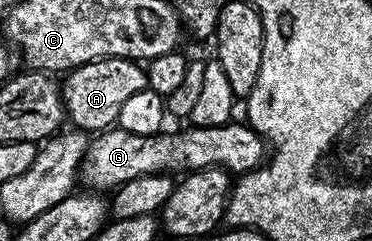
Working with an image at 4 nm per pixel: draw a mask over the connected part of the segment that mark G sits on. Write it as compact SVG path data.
M232 121L225 125L216 127L196 127L188 126L188 131L183 131L180 135L167 135L160 133L157 135L138 135L118 129L108 129L90 140L87 148L87 155L83 158L81 168L81 183L84 188L95 193L107 193L112 189L117 189L123 183L133 181L133 177L142 175L161 175L164 173L190 173L200 171L206 167L221 167L228 173L236 176L246 175L249 171L256 171L265 162L265 140L262 135L257 134L246 122Z

